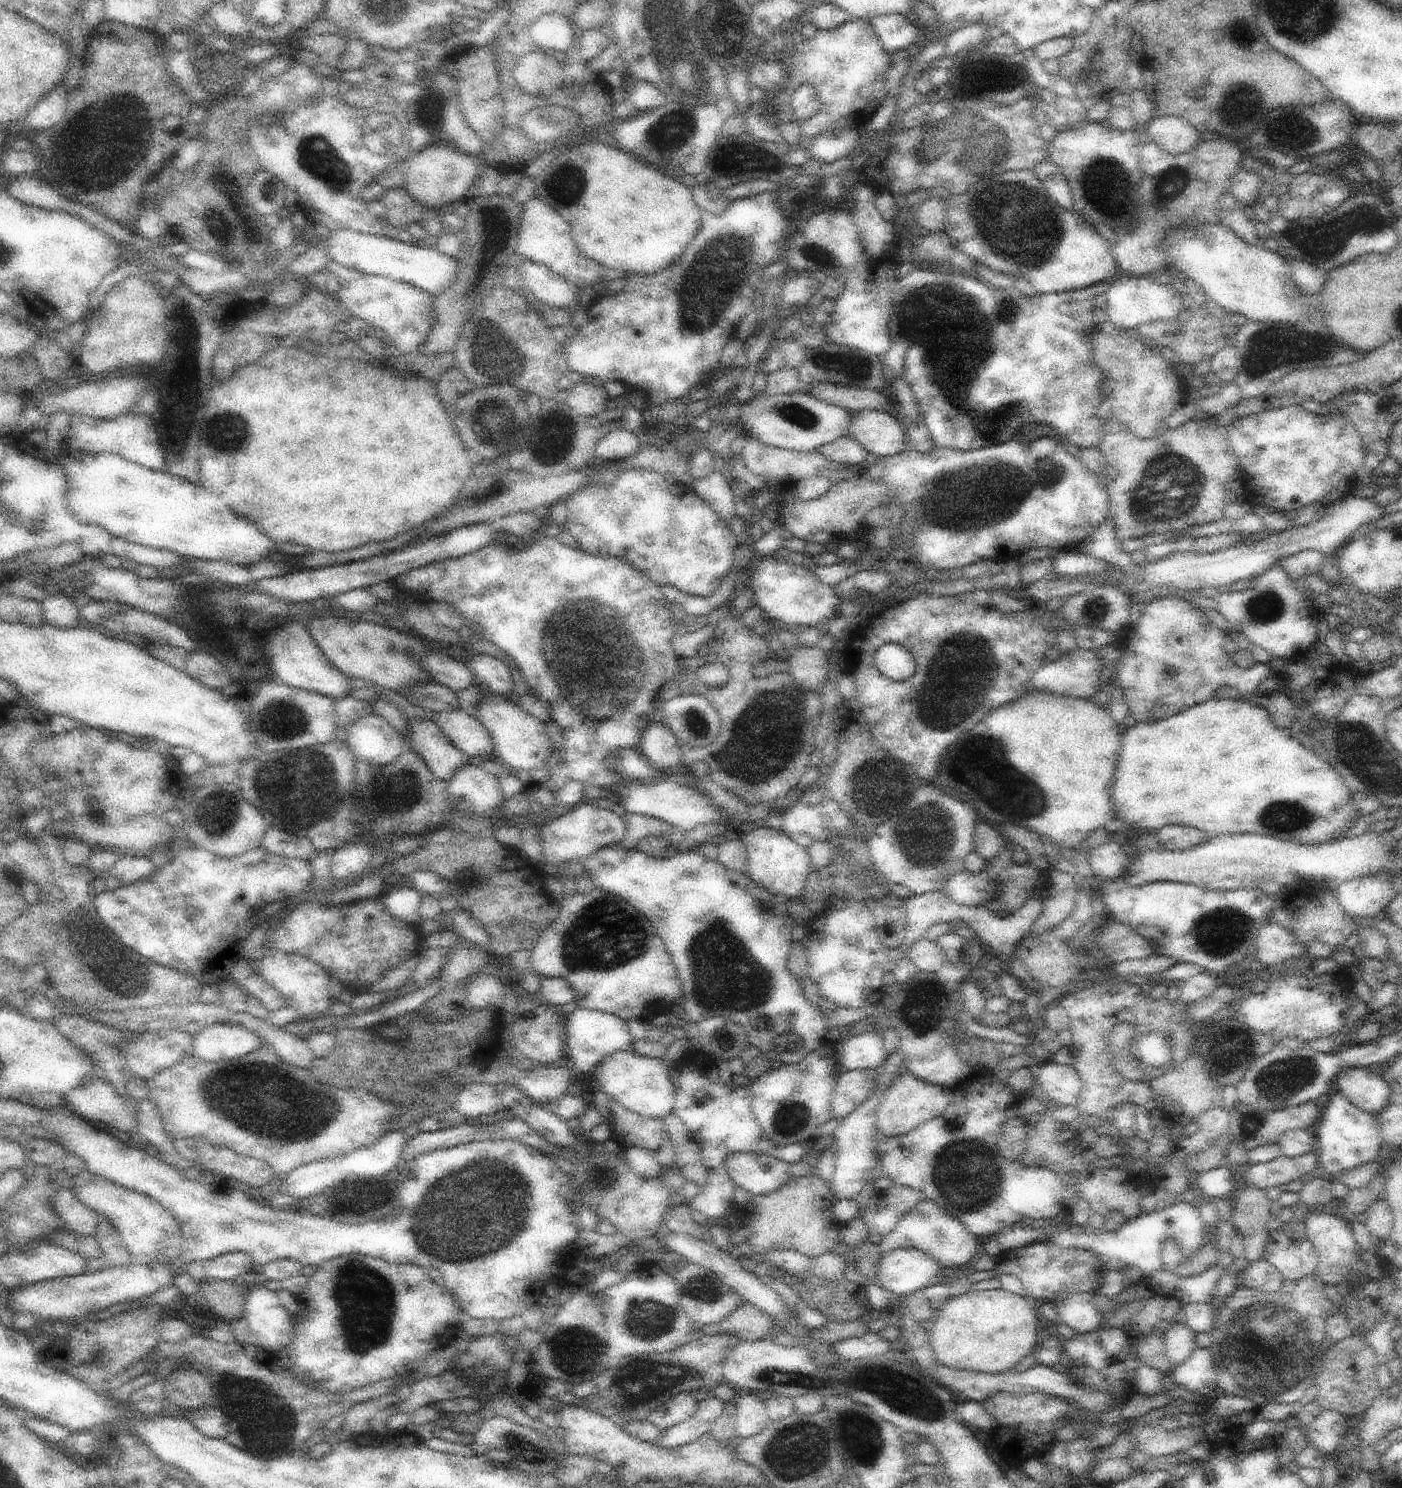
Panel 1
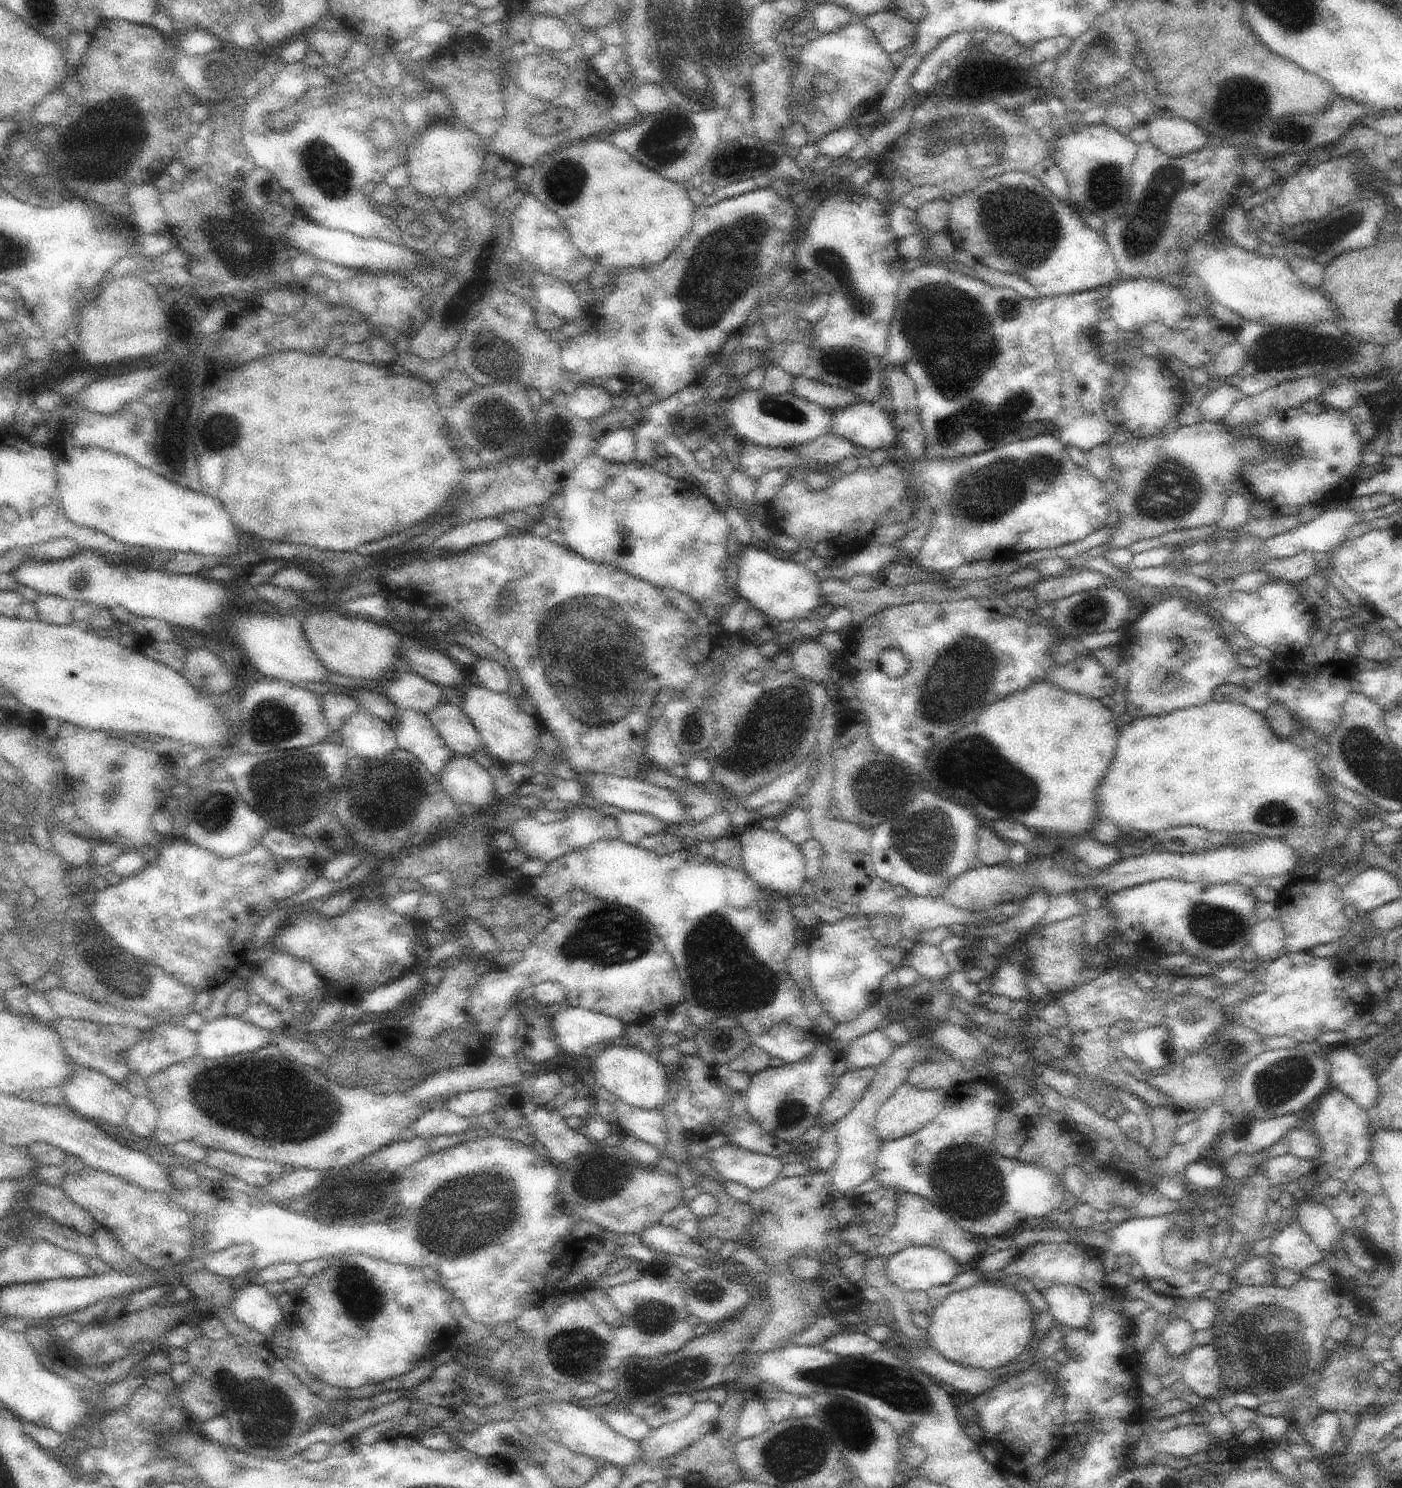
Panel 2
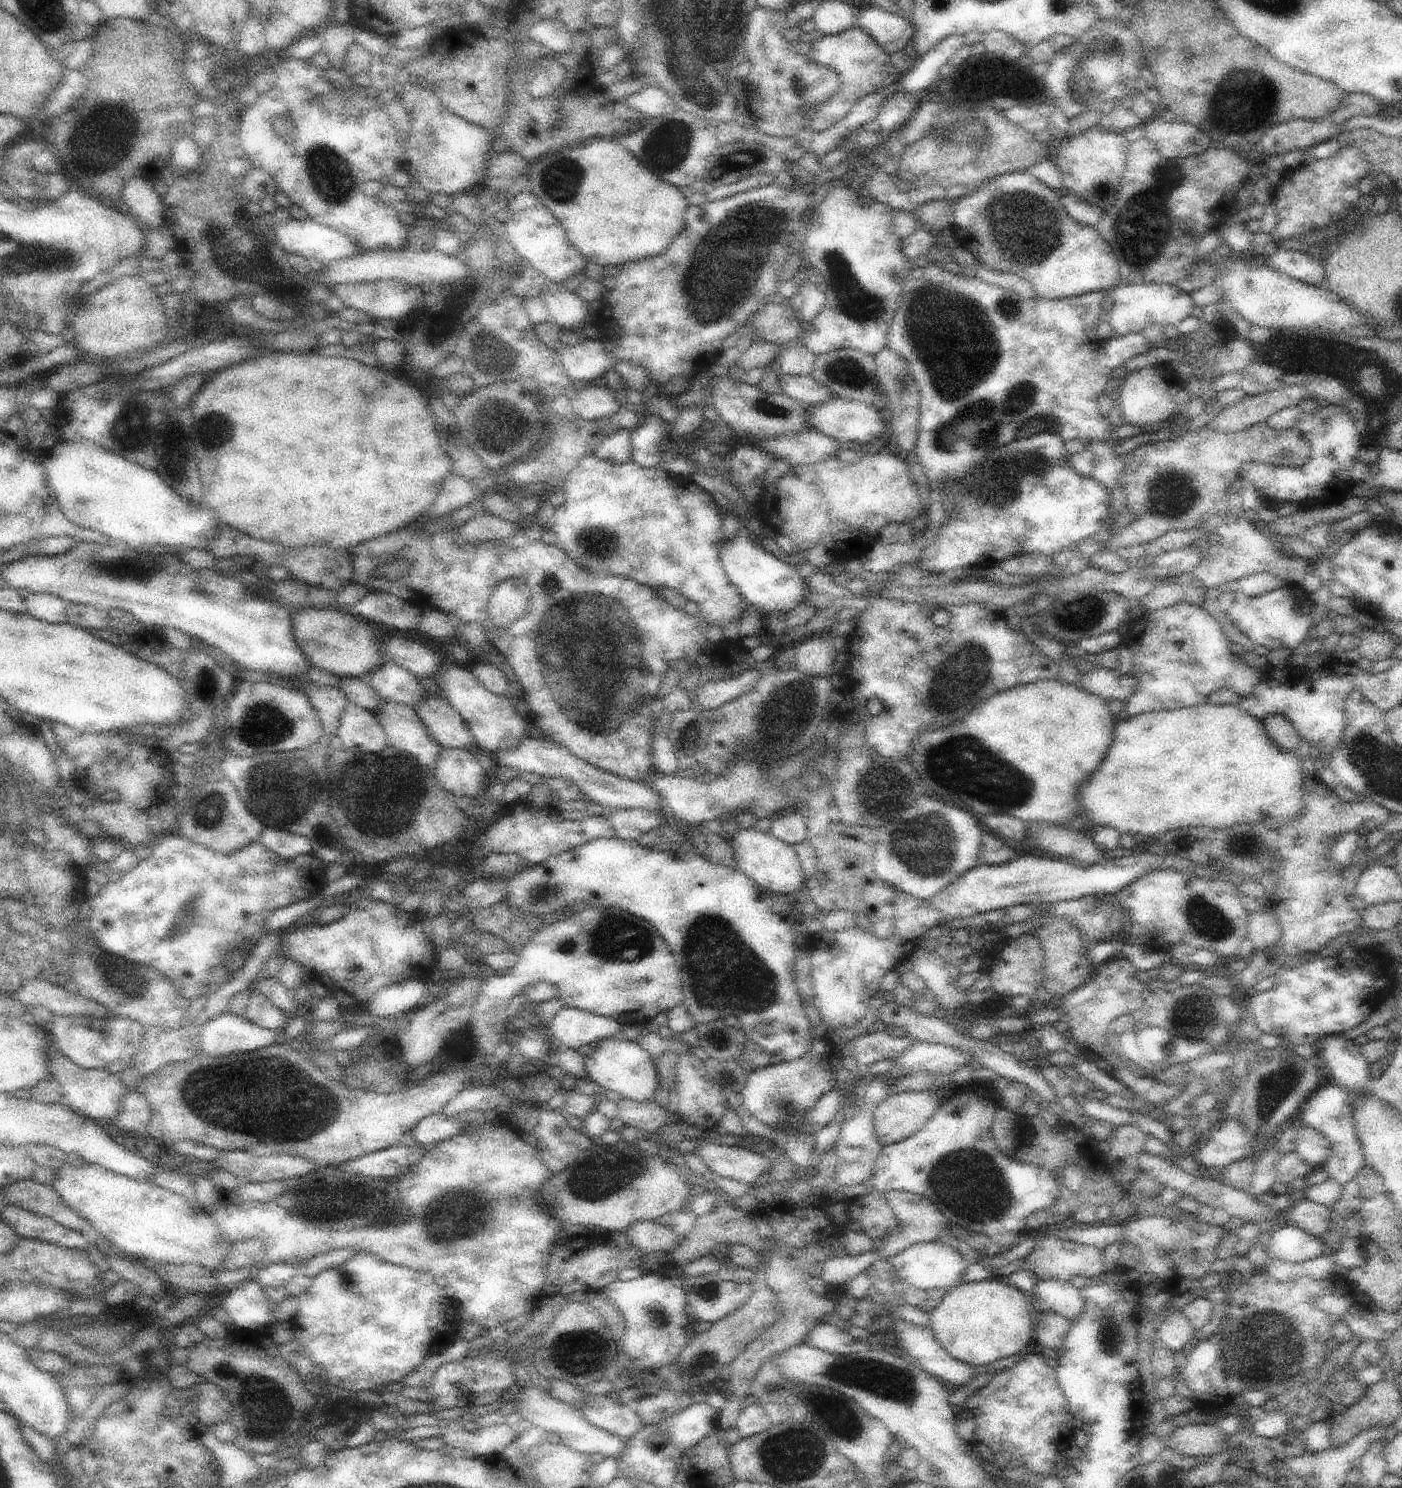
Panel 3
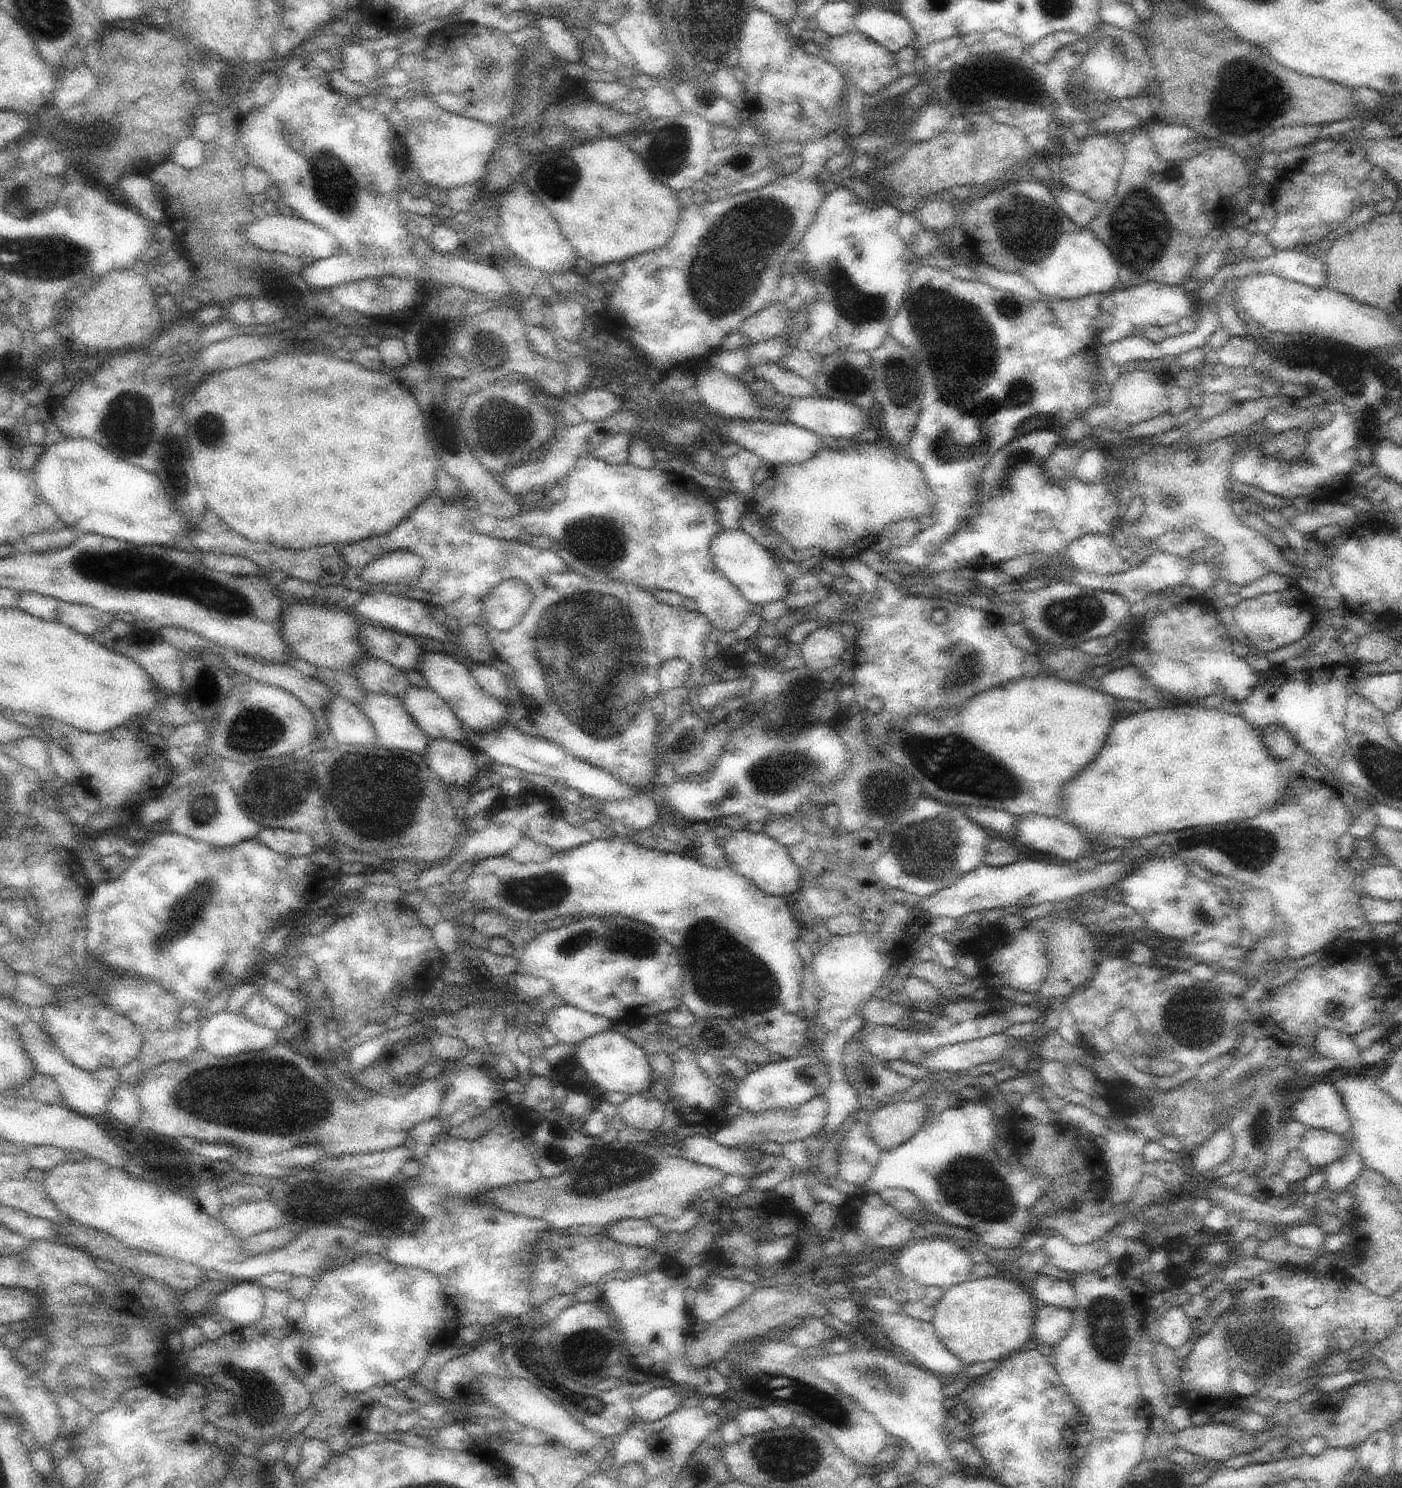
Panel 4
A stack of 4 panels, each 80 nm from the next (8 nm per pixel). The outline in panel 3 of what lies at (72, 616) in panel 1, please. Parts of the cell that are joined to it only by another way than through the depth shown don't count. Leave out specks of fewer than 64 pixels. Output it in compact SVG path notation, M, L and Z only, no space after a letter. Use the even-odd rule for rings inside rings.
M31 593L24 600L27 613L34 618L49 623L63 623L66 621L68 603L56 595Z

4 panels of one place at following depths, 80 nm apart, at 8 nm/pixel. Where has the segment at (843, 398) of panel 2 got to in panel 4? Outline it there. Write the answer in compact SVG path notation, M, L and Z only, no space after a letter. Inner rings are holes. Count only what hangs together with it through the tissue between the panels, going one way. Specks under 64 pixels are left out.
M759 362L759 364L750 366L750 369L754 370L756 379L764 379L784 397L808 398L817 395L813 382L786 369L782 364Z

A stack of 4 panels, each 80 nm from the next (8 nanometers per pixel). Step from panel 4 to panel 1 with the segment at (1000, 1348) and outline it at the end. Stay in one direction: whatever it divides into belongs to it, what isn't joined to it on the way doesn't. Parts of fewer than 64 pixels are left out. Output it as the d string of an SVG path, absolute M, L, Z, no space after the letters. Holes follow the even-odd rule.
M971 1290L951 1298L933 1317L929 1338L938 1364L954 1370L1004 1374L1014 1369L1040 1343L1040 1316L1027 1296L1006 1290Z

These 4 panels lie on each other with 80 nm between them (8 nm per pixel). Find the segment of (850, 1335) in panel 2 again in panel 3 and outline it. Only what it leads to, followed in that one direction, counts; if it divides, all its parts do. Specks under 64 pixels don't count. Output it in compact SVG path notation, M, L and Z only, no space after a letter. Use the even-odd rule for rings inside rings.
M823 1321L812 1327L803 1343L839 1355L863 1353L872 1348L866 1339L855 1339L848 1332Z

